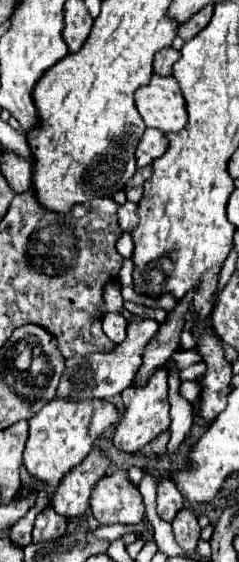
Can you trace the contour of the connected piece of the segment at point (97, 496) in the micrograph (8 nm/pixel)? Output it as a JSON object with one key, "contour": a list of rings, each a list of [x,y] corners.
{"contour":[[[118,469],[100,479],[92,491],[90,509],[100,525],[140,523],[144,519],[142,495],[130,481],[126,469]]]}

